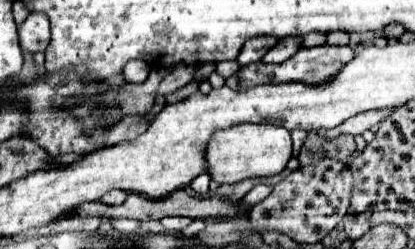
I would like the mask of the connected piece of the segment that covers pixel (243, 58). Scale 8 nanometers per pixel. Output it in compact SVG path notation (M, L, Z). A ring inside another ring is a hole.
M250 39L248 43L244 43L238 61L240 65L248 65L248 63L256 63L262 61L262 57L278 43L278 39Z

